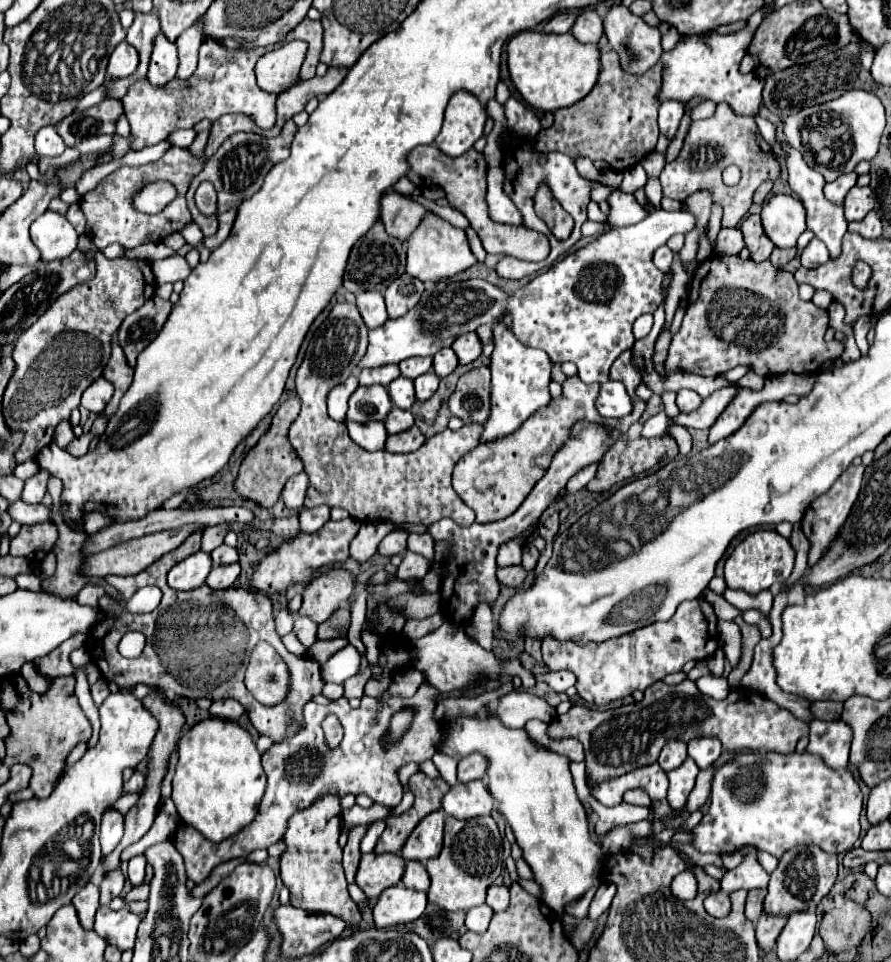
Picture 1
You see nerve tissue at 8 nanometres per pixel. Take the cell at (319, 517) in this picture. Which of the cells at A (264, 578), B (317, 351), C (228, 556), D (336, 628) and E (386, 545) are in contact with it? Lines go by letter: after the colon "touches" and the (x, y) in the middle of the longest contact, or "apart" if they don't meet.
A: touches (316, 530)
B: touches (317, 506)
C: apart
D: apart
E: apart

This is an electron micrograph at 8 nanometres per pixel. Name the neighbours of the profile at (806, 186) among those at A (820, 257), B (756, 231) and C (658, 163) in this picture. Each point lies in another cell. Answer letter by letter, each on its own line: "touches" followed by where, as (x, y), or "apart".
A: touches (825, 246)
B: apart
C: apart

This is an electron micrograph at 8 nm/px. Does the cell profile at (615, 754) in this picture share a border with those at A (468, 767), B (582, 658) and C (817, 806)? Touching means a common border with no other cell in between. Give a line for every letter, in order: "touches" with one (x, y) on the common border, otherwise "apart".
A: apart
B: touches (652, 684)
C: touches (764, 751)

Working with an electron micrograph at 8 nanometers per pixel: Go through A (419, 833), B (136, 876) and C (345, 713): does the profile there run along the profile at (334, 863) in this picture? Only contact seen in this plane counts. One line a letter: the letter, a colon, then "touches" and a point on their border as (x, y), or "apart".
A: apart
B: apart
C: touches (305, 807)

